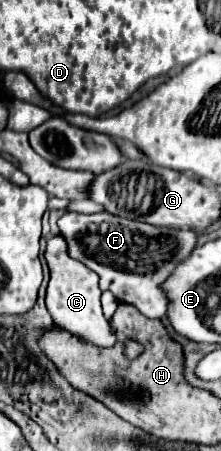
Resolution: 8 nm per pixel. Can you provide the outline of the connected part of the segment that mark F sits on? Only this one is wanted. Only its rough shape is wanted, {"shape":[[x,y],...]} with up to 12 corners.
{"shape":[[108,212],[64,214],[68,254],[100,290],[164,318],[160,284],[192,230]]}

